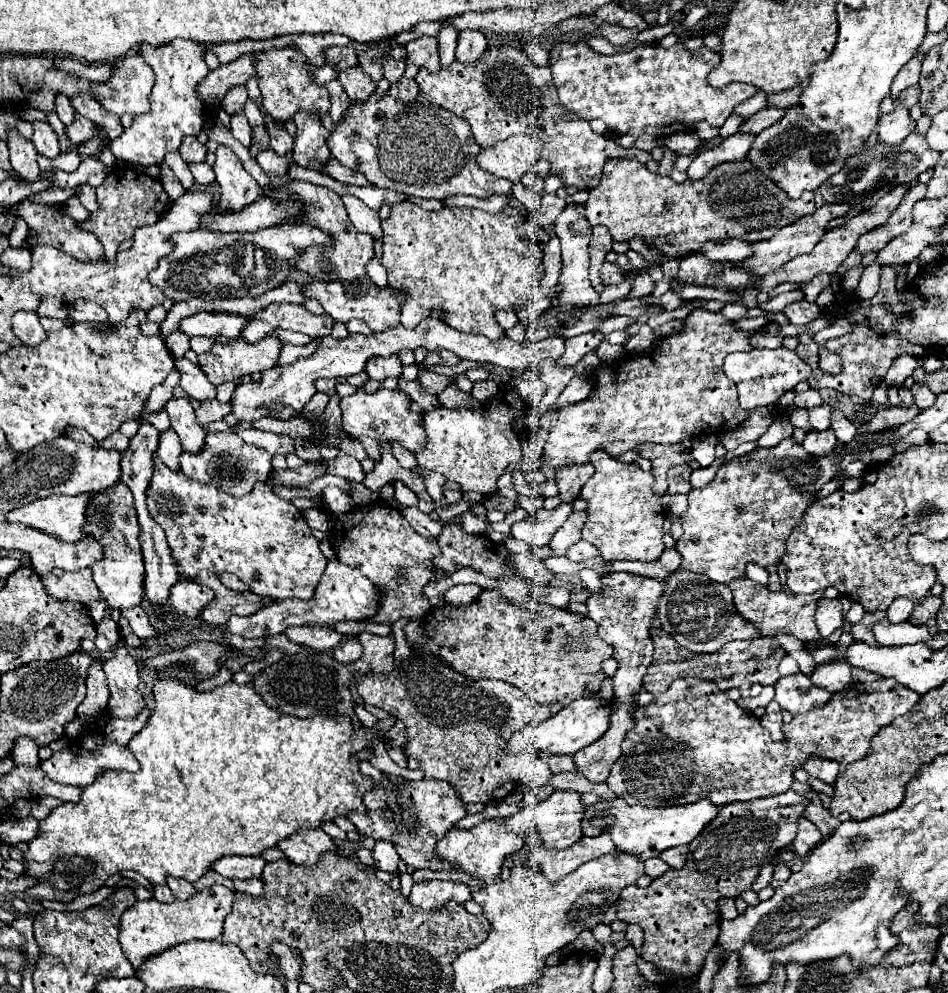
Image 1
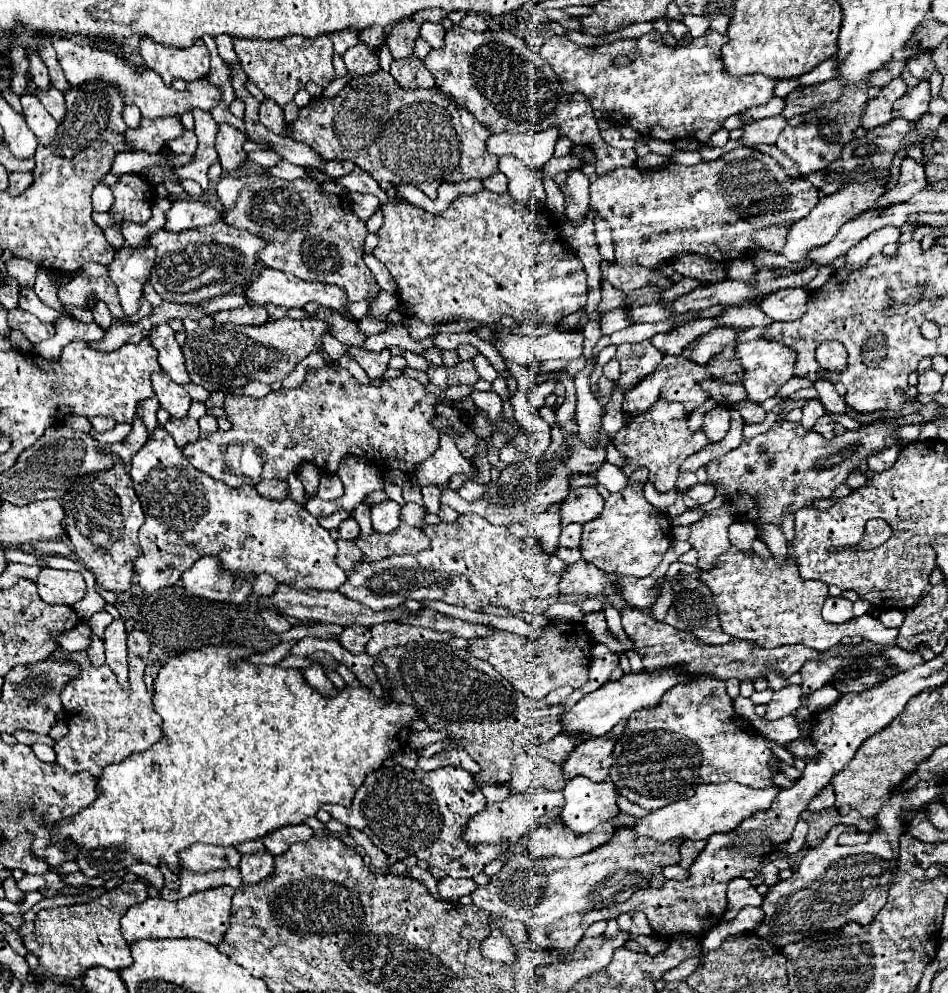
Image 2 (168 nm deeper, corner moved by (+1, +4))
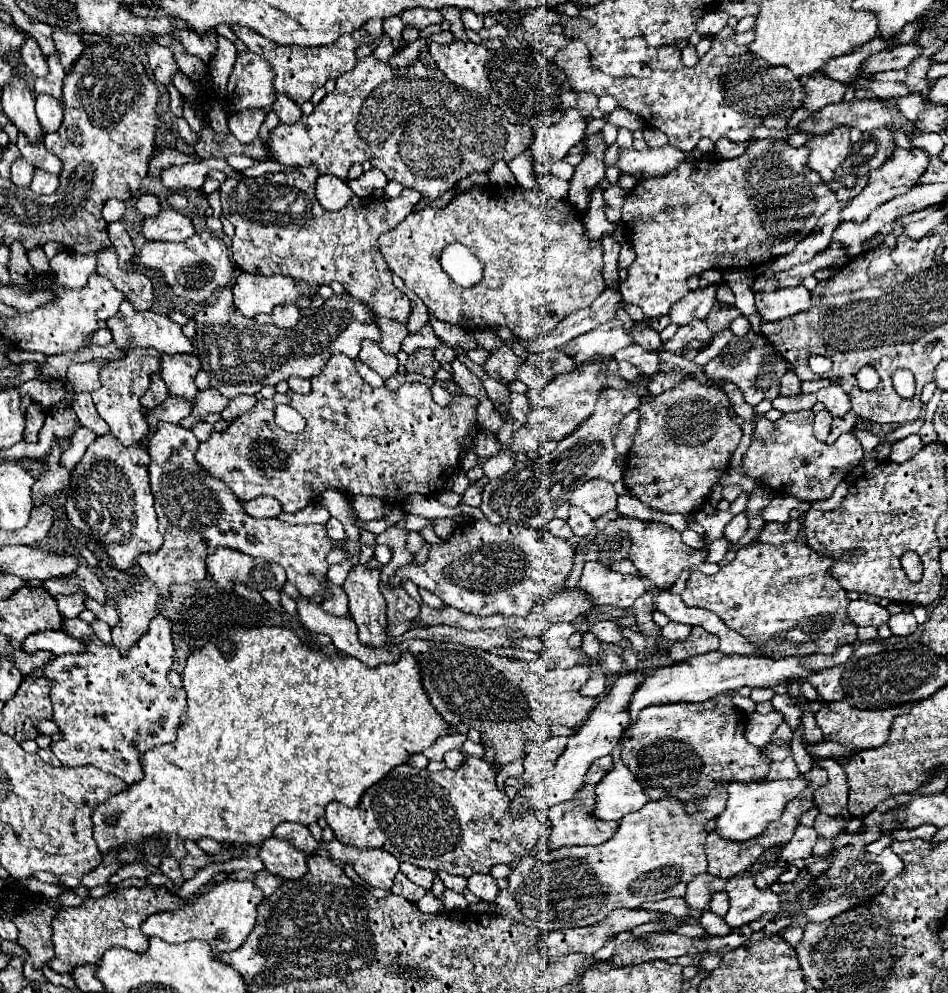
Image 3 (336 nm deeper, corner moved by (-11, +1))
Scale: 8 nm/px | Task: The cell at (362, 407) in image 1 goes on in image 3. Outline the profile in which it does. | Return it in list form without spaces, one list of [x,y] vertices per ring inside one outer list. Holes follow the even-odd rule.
[[[332,355],[332,357],[328,359],[328,363],[324,365],[324,369],[322,369],[316,377],[312,377],[312,393],[310,393],[308,397],[306,397],[306,395],[296,395],[294,391],[290,391],[290,393],[286,393],[286,395],[278,395],[278,393],[276,393],[272,399],[264,399],[264,401],[256,403],[250,411],[246,411],[244,415],[236,417],[224,433],[214,431],[208,441],[200,443],[200,447],[198,447],[198,463],[200,463],[210,475],[214,475],[216,479],[224,481],[224,483],[234,491],[234,495],[236,495],[238,499],[250,501],[250,499],[260,497],[260,495],[272,495],[272,497],[276,497],[276,499],[282,503],[282,507],[284,507],[286,513],[294,513],[294,511],[306,507],[308,503],[312,503],[314,499],[318,499],[320,493],[322,493],[324,489],[328,489],[328,487],[334,487],[334,489],[338,489],[338,491],[342,491],[342,493],[346,493],[346,495],[370,495],[370,497],[380,497],[380,499],[384,499],[384,501],[388,501],[388,503],[398,503],[398,501],[402,501],[402,499],[408,497],[408,495],[416,495],[416,493],[420,493],[420,495],[432,495],[432,493],[438,493],[438,491],[442,491],[442,489],[446,487],[448,479],[450,479],[452,473],[458,469],[458,451],[460,451],[458,439],[464,437],[464,435],[470,431],[472,425],[476,425],[476,403],[478,403],[478,399],[468,397],[468,395],[460,395],[460,397],[454,397],[454,401],[452,401],[450,405],[440,407],[438,403],[434,403],[432,391],[430,391],[430,387],[426,387],[424,383],[404,383],[404,385],[402,385],[400,389],[396,389],[396,391],[388,391],[386,387],[370,387],[370,385],[358,375],[358,371],[354,369],[354,361],[352,361],[352,359],[348,359],[346,355]],[[278,403],[286,403],[286,405],[294,407],[296,411],[300,411],[300,415],[306,419],[306,429],[304,429],[302,433],[286,433],[284,429],[280,429],[280,427],[274,423],[274,407],[276,407]]]

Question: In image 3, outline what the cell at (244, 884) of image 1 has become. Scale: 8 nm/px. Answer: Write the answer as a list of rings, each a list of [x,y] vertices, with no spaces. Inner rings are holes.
[[[270,837],[262,843],[258,857],[262,859],[268,873],[272,873],[280,879],[296,879],[296,877],[304,875],[308,855],[298,851],[290,843]]]

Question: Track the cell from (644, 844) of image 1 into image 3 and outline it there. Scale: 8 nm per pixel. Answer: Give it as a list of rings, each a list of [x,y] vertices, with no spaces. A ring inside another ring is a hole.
[[[802,777],[794,781],[760,781],[760,783],[750,783],[750,785],[728,783],[728,787],[724,787],[728,791],[728,803],[726,803],[726,809],[716,817],[714,831],[726,841],[752,839],[760,835],[760,831],[764,831],[768,823],[780,819],[786,803],[794,799],[806,785],[808,783]]]

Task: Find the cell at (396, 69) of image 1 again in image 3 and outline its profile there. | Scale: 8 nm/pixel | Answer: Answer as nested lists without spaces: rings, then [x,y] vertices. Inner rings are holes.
[[[408,9],[400,15],[400,19],[404,21],[406,27],[416,27],[416,29],[424,29],[428,25],[432,25],[430,21],[440,21],[442,23],[442,15],[440,11],[430,11],[430,9]]]

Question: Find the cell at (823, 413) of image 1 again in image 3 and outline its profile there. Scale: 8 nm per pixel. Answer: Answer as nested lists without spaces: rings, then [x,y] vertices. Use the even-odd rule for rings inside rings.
[[[824,409],[820,413],[816,413],[816,419],[814,419],[814,435],[818,441],[826,441],[828,433],[830,433],[830,423],[832,423],[832,415]]]

